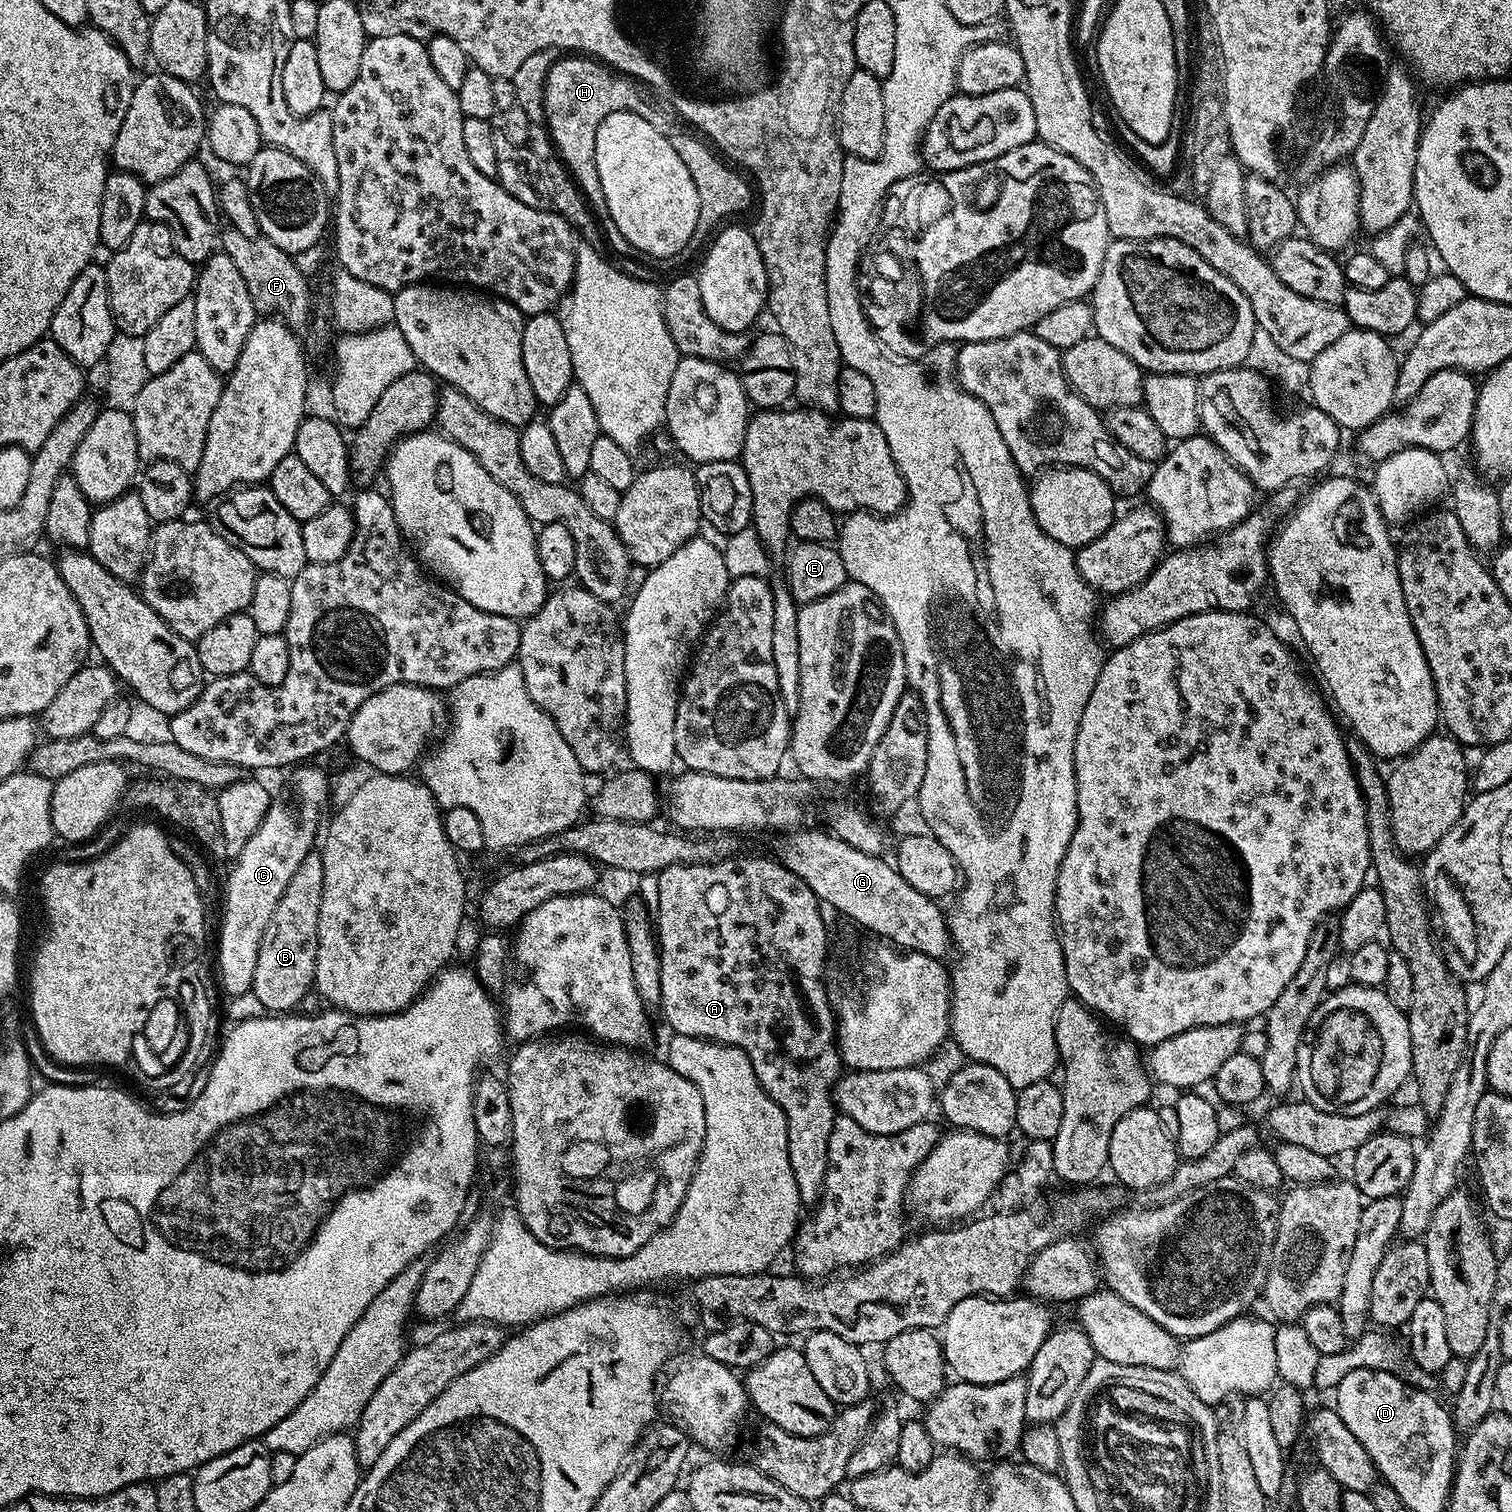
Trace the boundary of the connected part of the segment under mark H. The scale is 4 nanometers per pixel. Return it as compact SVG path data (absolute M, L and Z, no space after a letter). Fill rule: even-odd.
M561 58L549 70L545 82L543 123L546 125L547 133L552 137L556 155L567 168L569 176L575 181L600 225L607 240L607 247L612 252L621 252L624 256L633 255L632 244L626 242L626 238L622 238L622 230L614 226L614 218L610 218L610 206L606 206L606 194L602 194L602 178L598 178L598 162L594 154L598 126L602 126L602 122L610 118L610 114L633 112L646 118L646 122L650 122L654 130L671 137L672 120L662 109L655 108L650 101L644 100L643 94L635 88L637 85L629 77L595 58L572 59L576 60Z

